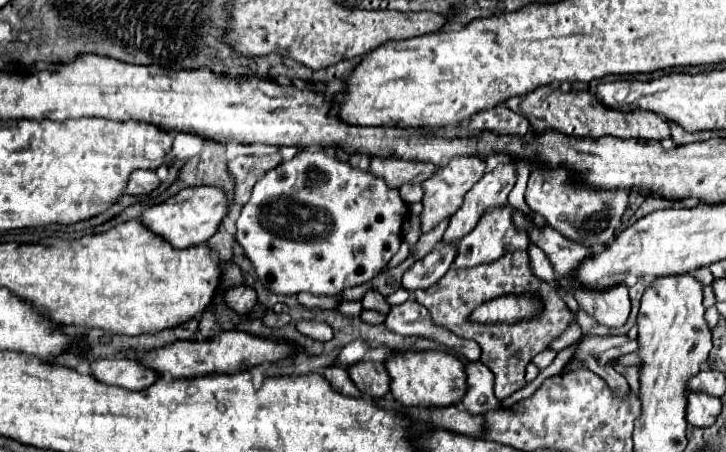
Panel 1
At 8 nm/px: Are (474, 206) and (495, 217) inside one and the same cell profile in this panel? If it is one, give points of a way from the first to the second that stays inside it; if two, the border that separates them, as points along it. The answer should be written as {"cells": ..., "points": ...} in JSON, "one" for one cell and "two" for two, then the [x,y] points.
{"cells":"two","points":[[457,244],[461,237],[467,236],[474,230],[483,213],[488,208],[505,206],[507,203]]}

